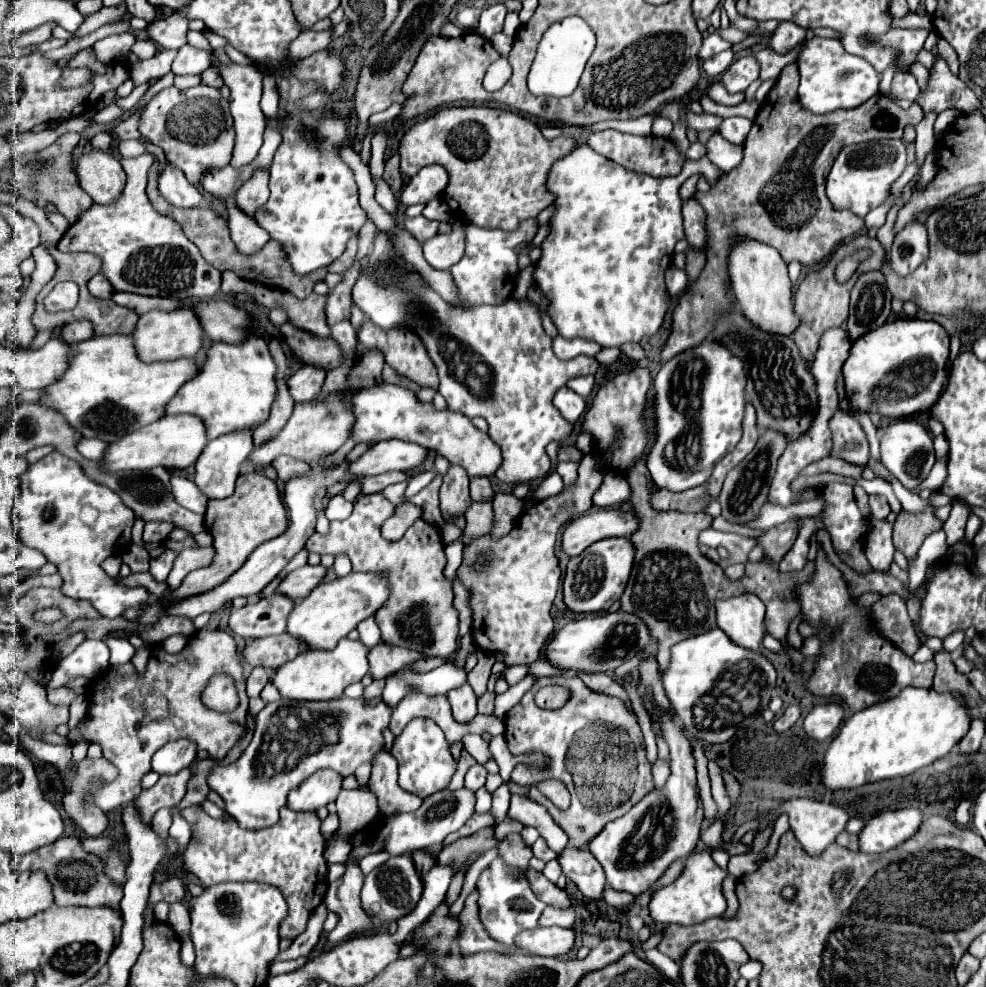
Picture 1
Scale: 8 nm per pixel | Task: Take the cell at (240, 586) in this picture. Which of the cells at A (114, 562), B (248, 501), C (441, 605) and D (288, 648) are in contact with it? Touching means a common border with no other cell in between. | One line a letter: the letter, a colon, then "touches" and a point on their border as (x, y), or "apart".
A: apart
B: touches (246, 558)
C: touches (308, 538)
D: apart

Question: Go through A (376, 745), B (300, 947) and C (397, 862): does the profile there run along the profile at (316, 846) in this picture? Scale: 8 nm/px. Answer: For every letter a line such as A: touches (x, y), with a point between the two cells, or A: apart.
A: touches (254, 828)
B: touches (307, 921)
C: apart

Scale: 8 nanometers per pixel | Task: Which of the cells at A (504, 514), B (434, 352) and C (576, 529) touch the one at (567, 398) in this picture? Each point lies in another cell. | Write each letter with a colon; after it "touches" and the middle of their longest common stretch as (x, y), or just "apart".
A: apart
B: touches (558, 408)
C: apart

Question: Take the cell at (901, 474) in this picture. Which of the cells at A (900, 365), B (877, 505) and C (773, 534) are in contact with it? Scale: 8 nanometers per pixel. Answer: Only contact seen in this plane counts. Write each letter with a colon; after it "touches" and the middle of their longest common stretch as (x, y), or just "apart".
A: touches (900, 418)
B: apart
C: apart

